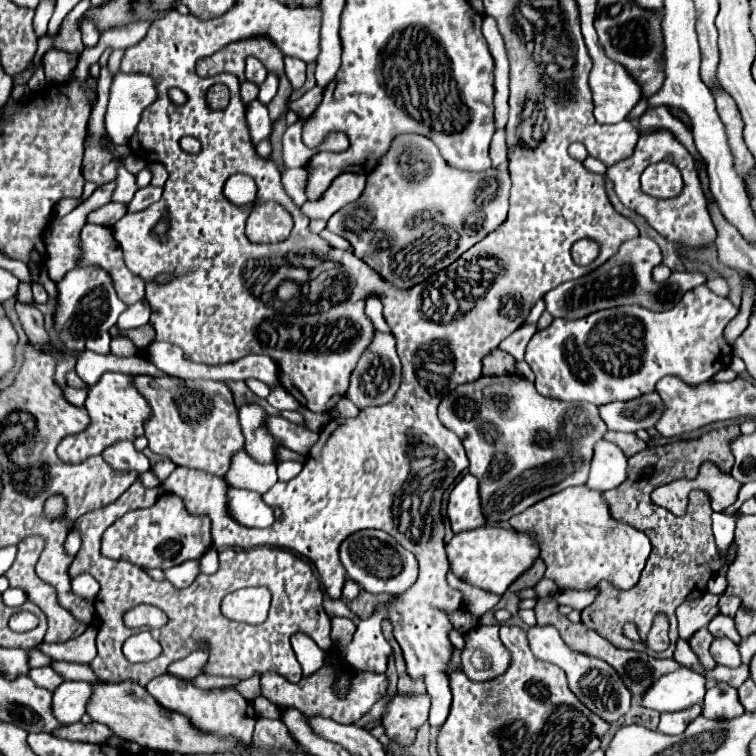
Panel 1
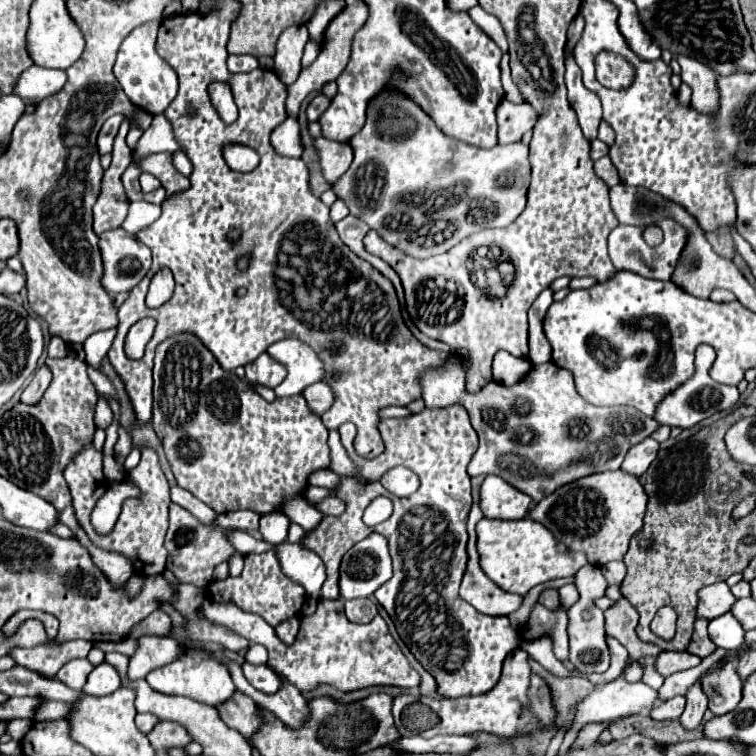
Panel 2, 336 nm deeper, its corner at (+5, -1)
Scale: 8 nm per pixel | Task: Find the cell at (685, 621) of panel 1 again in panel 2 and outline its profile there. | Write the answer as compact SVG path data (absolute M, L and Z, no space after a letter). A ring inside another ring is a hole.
M725 581L721 583L715 583L715 585L709 585L709 587L703 587L699 591L699 607L697 607L697 617L705 617L705 619L715 619L723 613L727 613L733 603L737 599L733 597L729 585Z

